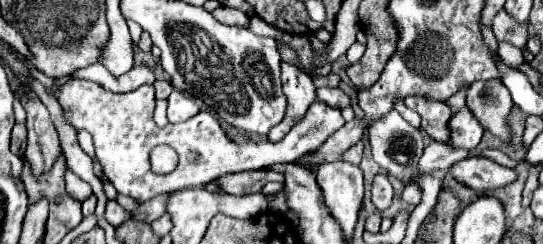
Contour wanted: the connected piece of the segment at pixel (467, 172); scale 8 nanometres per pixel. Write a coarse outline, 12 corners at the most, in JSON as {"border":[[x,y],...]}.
{"border":[[483,156],[457,162],[453,172],[479,194],[517,180],[505,168]]}

